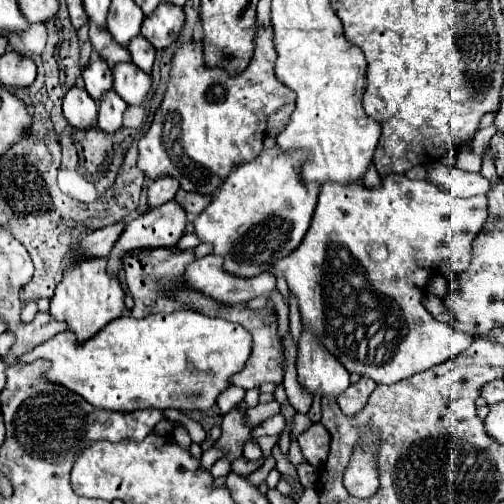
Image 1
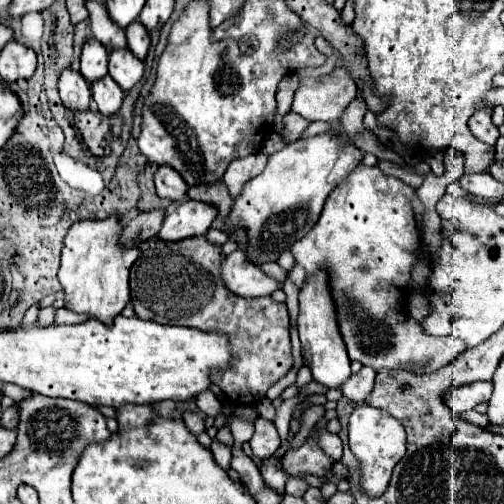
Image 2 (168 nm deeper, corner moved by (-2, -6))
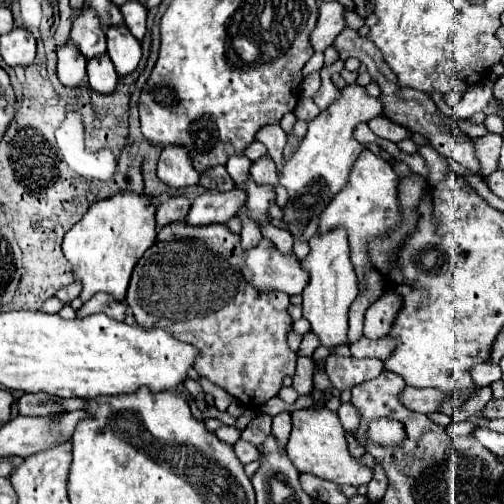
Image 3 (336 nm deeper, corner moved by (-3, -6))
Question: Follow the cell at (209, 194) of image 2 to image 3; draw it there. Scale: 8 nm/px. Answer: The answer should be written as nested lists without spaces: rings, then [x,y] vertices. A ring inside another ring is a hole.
[[[213,167],[211,171],[205,171],[199,179],[199,185],[205,187],[207,191],[231,191],[235,187],[225,167]]]

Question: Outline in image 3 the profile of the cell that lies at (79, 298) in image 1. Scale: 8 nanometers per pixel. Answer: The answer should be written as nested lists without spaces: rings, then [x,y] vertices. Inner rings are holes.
[[[117,193],[93,203],[63,239],[63,255],[71,263],[75,279],[83,285],[81,301],[89,301],[95,293],[109,293],[117,301],[123,301],[131,271],[141,255],[153,245],[155,235],[155,207],[145,195]]]

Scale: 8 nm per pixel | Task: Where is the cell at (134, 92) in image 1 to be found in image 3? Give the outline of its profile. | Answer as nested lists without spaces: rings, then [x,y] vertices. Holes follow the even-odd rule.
[[[127,27],[107,29],[107,55],[111,57],[119,77],[131,75],[141,61],[141,45]]]

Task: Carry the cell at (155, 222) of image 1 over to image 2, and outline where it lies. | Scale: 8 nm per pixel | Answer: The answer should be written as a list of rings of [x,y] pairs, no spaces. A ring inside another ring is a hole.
[[[192,199],[184,201],[176,209],[170,209],[166,213],[166,219],[158,237],[164,241],[180,241],[186,237],[206,235],[216,215],[218,215],[218,209],[210,203],[200,203]]]

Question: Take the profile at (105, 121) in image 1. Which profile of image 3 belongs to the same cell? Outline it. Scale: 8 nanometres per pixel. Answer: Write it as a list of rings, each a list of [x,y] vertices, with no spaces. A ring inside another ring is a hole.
[[[105,55],[103,59],[91,59],[91,63],[87,63],[87,77],[89,77],[91,89],[101,95],[111,95],[117,87],[115,67],[111,59],[107,59]]]

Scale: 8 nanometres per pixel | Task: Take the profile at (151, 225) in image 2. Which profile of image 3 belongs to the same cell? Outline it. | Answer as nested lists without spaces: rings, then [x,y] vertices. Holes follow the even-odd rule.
[[[169,197],[161,205],[157,205],[157,211],[155,211],[157,229],[161,229],[165,225],[171,225],[171,223],[177,223],[177,221],[183,221],[189,207],[191,207],[189,197]]]

